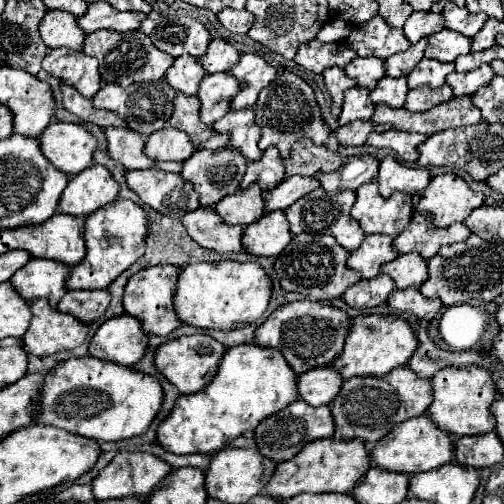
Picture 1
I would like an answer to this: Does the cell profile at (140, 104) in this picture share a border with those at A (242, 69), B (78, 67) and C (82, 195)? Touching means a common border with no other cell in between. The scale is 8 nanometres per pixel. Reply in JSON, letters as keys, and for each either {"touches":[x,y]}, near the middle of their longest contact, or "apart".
{"A":"apart","B":{"touches":[97,91]},"C":"apart"}

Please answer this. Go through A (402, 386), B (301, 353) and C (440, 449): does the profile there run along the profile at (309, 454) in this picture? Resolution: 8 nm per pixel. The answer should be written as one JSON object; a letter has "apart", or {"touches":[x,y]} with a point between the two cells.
{"A":{"touches":[352,439]},"B":"apart","C":{"touches":[370,455]}}

